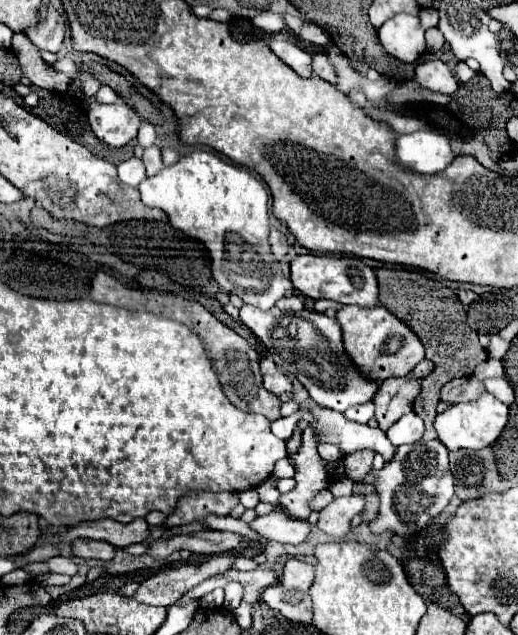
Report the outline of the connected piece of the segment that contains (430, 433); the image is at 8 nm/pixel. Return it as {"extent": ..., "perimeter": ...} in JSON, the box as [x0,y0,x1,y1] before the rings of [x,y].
{"extent":[378,269,488,441],"perimeter":[[[378,269],[378,285],[380,285],[380,305],[386,307],[392,315],[396,315],[402,323],[406,323],[422,341],[426,349],[426,359],[430,359],[436,369],[432,377],[422,381],[420,393],[414,399],[414,413],[422,417],[426,431],[422,441],[436,439],[436,431],[432,427],[432,421],[436,417],[436,403],[440,401],[440,389],[452,381],[454,377],[472,375],[476,365],[488,359],[486,351],[478,343],[478,333],[470,329],[466,323],[466,311],[456,293],[440,281],[426,279],[418,271],[408,269]]]}

